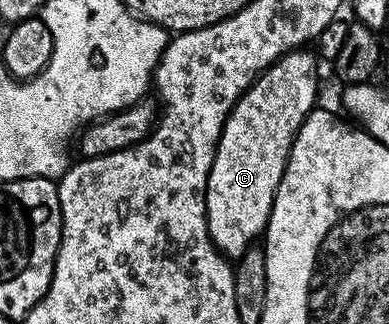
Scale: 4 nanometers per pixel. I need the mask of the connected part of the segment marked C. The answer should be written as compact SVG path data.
M290 51L282 55L274 65L270 65L235 103L221 132L211 175L207 179L205 206L211 239L217 250L230 259L241 258L268 227L271 207L285 174L285 164L293 146L293 139L301 124L305 122L305 116L312 113L318 104L317 81L313 76L317 73L319 61L312 52L305 52L309 51Z

